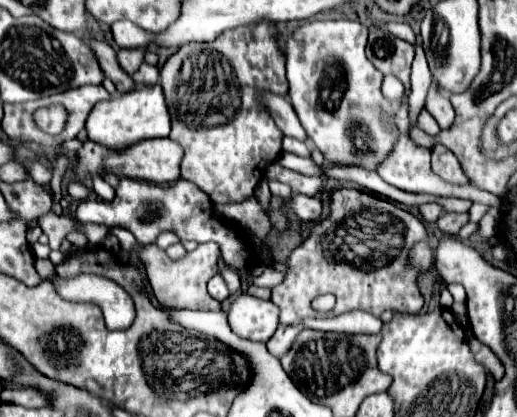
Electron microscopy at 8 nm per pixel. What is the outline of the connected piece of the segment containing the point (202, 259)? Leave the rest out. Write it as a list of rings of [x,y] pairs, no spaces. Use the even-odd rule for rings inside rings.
[[[114,227],[110,229],[118,239],[120,245],[126,253],[136,253],[140,263],[146,269],[146,277],[154,289],[154,295],[158,297],[160,303],[168,305],[168,307],[186,307],[186,309],[210,309],[210,311],[222,311],[222,303],[212,299],[210,293],[206,291],[206,283],[212,275],[218,273],[218,259],[220,259],[220,247],[216,243],[202,243],[196,247],[196,251],[186,253],[186,257],[174,261],[170,259],[162,249],[158,249],[158,245],[138,245],[134,235],[130,235],[130,231]]]

